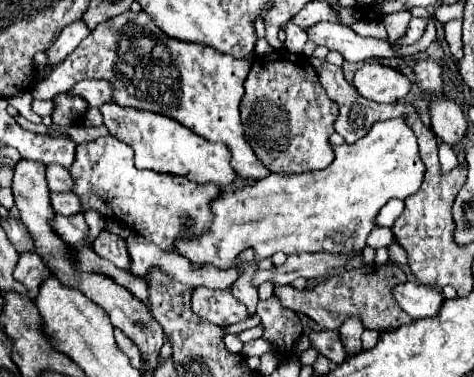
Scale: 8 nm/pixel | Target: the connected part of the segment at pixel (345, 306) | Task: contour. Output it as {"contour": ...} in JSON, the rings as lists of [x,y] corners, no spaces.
{"contour":[[[365,265],[359,269],[351,269],[343,275],[329,277],[315,287],[307,287],[305,291],[297,291],[289,285],[277,285],[275,295],[281,299],[283,307],[305,313],[323,329],[339,329],[345,317],[357,317],[363,321],[367,329],[375,331],[393,331],[401,325],[411,323],[409,315],[393,301],[391,289],[407,279],[403,267],[399,265]]]}

